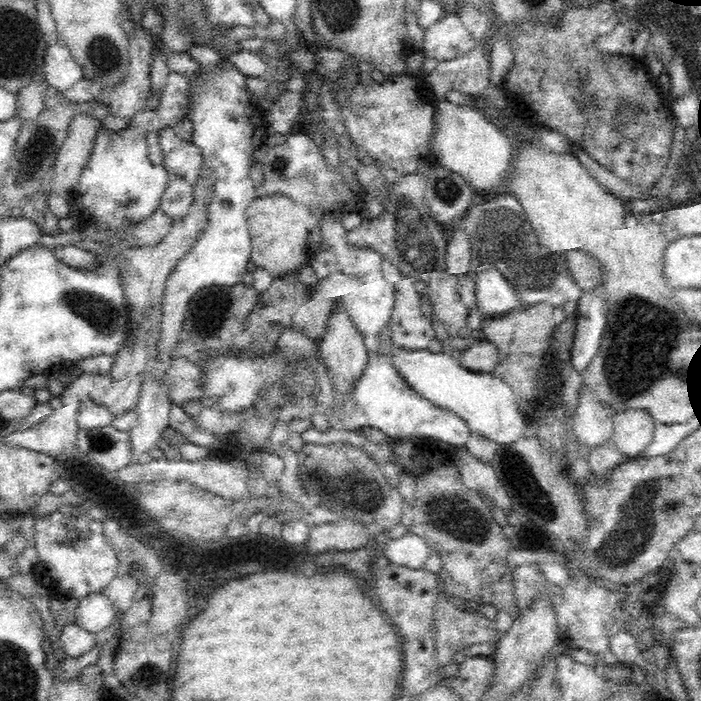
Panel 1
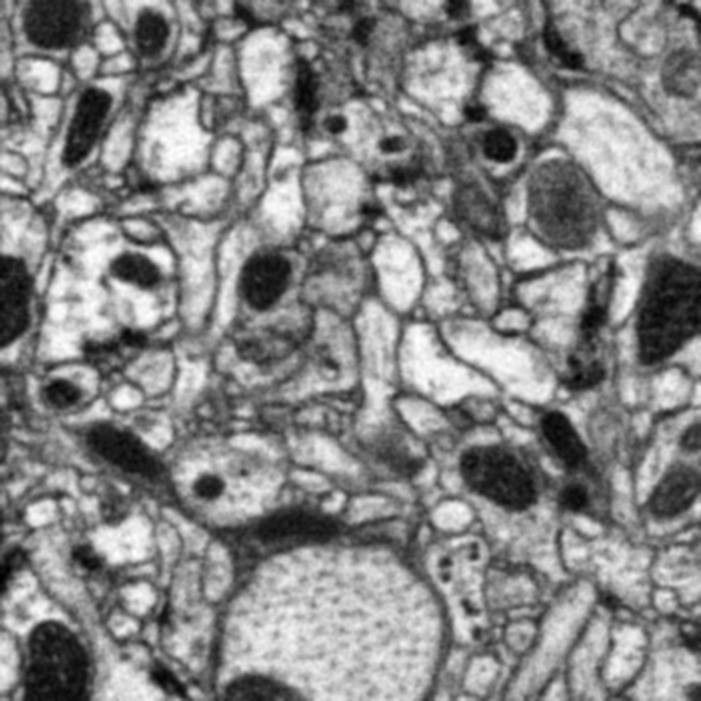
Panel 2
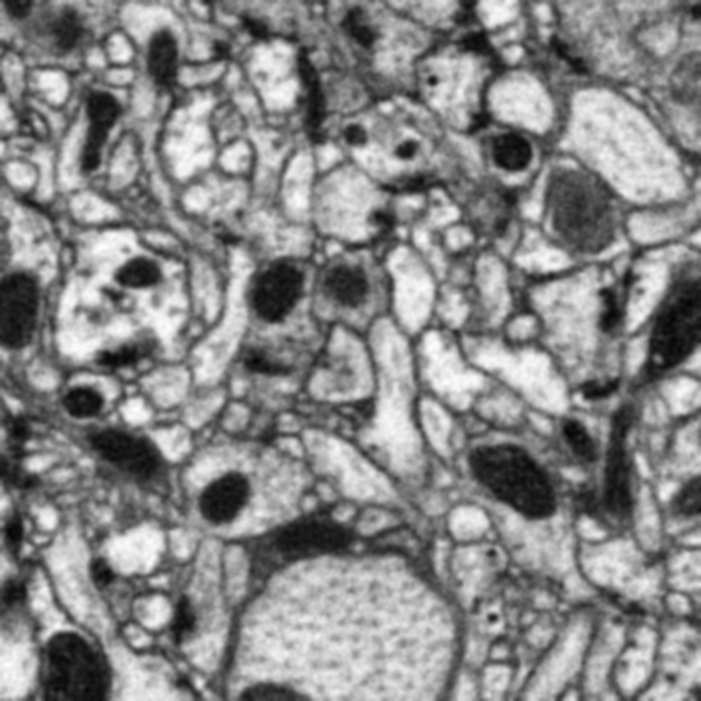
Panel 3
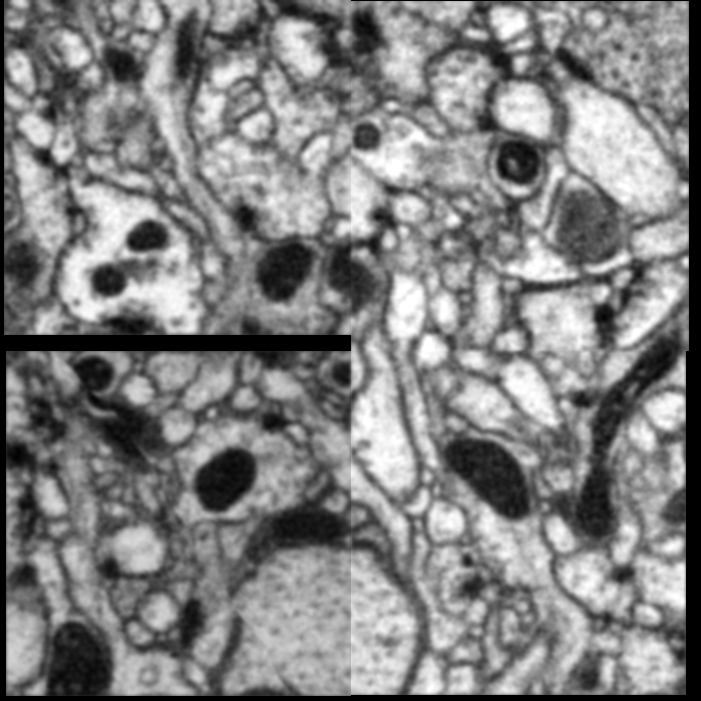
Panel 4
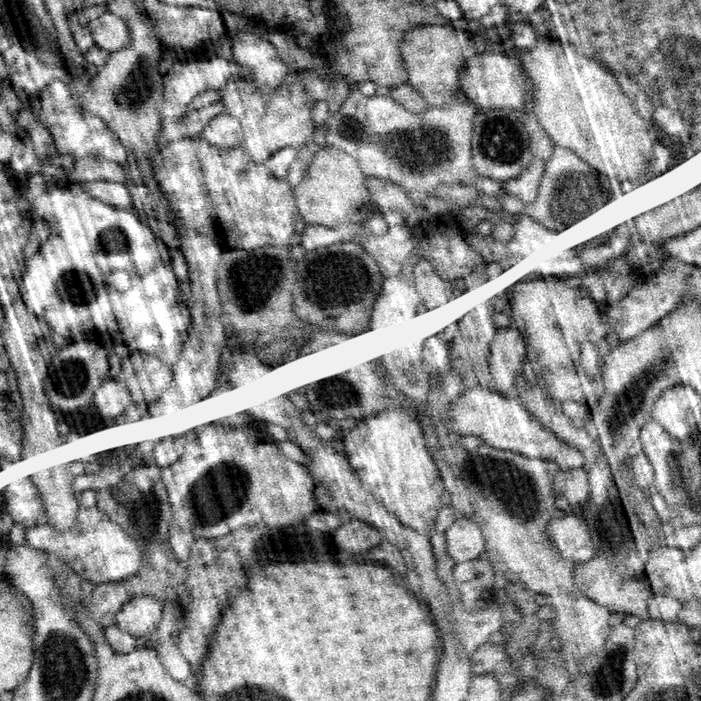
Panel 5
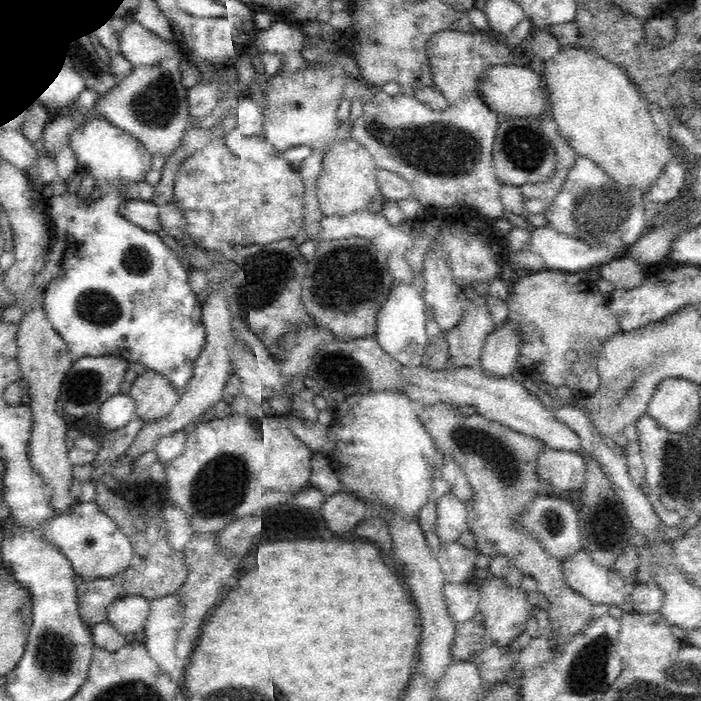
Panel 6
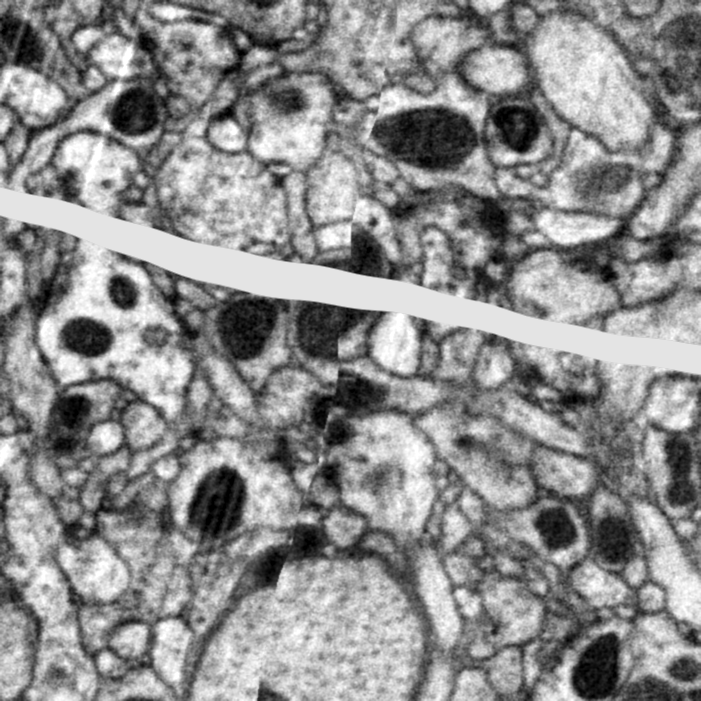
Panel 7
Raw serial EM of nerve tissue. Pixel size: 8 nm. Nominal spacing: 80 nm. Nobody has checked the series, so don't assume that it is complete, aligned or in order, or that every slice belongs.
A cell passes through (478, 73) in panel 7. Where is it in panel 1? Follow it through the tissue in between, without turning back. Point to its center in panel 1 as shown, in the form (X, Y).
(462, 141)

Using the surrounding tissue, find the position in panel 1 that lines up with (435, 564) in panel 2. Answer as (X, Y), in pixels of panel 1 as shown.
(391, 599)

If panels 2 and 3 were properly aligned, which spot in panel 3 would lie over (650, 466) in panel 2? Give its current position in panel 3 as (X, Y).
(665, 470)

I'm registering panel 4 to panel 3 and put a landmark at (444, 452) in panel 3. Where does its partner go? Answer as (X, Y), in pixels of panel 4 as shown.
(424, 448)

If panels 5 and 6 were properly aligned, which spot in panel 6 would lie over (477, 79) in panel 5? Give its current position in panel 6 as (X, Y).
(501, 88)

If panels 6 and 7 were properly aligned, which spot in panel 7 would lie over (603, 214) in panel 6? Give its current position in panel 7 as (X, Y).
(597, 187)

